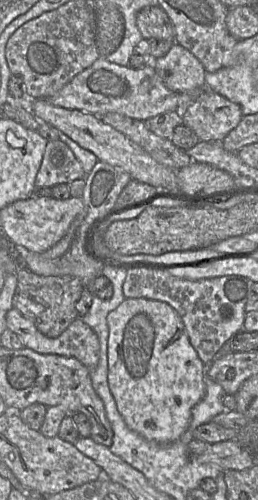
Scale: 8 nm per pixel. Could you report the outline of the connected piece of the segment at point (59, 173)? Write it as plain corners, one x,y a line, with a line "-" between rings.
48,141
35,186
50,187
83,179
86,173
72,150
63,141

